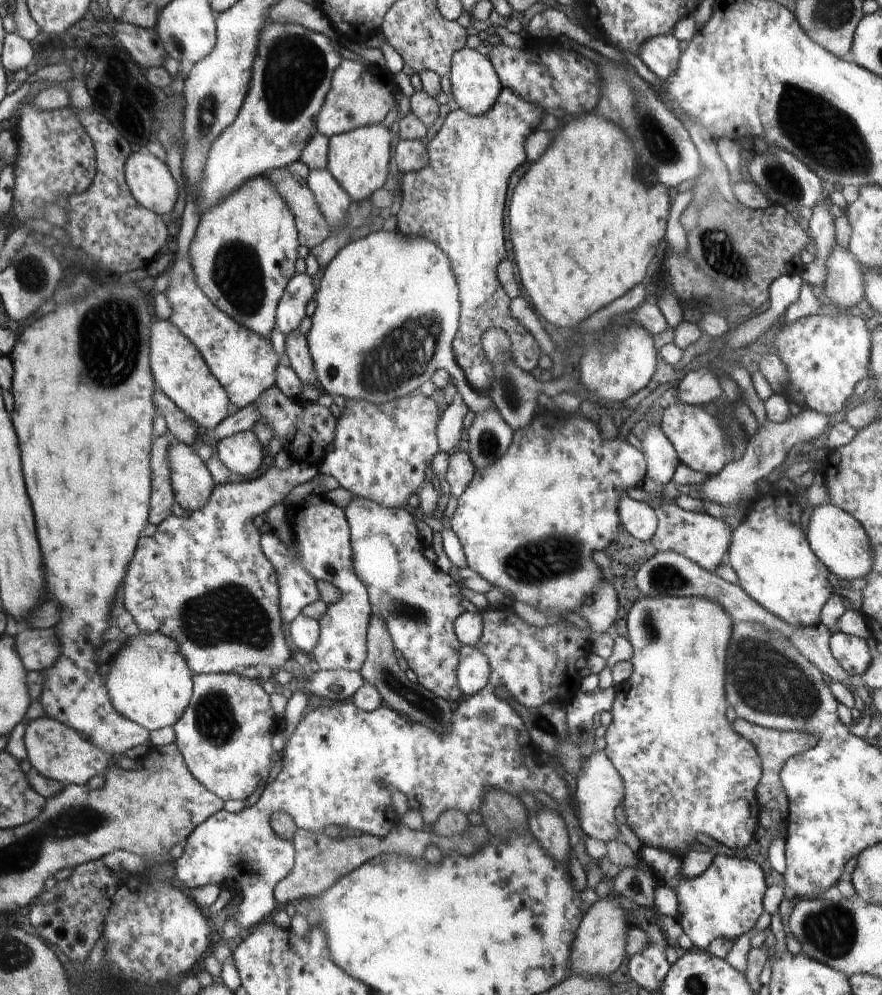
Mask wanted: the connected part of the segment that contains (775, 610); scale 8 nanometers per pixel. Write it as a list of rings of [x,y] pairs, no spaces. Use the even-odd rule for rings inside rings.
[[[769,494],[755,500],[752,512],[740,522],[734,523],[731,542],[726,552],[726,563],[738,575],[739,586],[760,606],[769,610],[775,617],[781,618],[799,629],[820,623],[820,610],[832,593],[828,581],[829,570],[810,548],[807,528],[802,526],[802,510],[794,496],[787,494]]]

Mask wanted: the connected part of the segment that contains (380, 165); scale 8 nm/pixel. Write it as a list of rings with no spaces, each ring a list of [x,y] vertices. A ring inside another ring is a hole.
[[[381,123],[355,128],[347,133],[332,135],[329,138],[327,171],[336,182],[350,195],[354,204],[367,200],[388,178],[390,164],[390,129]]]

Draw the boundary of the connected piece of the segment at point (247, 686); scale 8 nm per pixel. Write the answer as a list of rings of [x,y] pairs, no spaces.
[[[239,672],[229,673],[202,673],[193,675],[193,693],[189,700],[189,705],[183,712],[183,715],[172,725],[175,732],[174,744],[178,747],[178,750],[183,754],[184,762],[190,769],[190,772],[194,775],[194,778],[198,779],[212,794],[218,796],[223,801],[225,800],[244,800],[247,799],[258,788],[258,784],[268,780],[268,775],[271,768],[271,756],[275,749],[271,745],[272,737],[278,733],[281,728],[281,718],[278,718],[272,707],[270,707],[269,694],[262,689],[262,685],[258,684],[258,680],[242,677]]]

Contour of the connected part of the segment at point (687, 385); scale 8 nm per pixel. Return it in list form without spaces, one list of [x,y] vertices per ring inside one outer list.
[[[712,368],[688,371],[678,383],[676,392],[680,403],[706,407],[724,397],[724,392]]]

